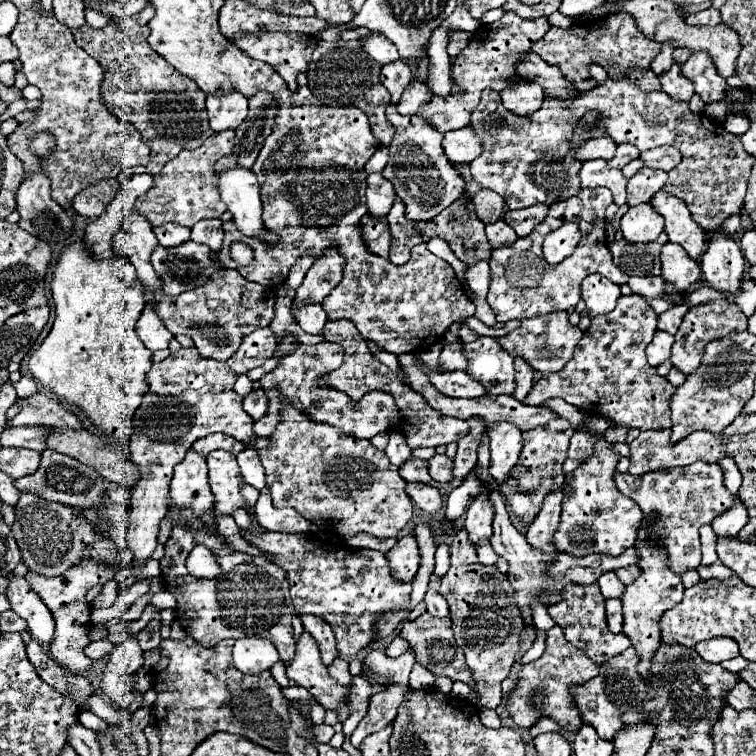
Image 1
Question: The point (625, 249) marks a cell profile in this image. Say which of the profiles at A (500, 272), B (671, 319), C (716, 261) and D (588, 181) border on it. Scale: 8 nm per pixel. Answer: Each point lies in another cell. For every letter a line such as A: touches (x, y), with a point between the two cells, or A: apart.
A: touches (615, 263)
B: apart
C: apart
D: apart

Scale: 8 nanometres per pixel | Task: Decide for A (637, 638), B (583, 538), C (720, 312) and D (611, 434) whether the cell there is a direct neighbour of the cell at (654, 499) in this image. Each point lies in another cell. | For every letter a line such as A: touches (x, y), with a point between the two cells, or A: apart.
A: touches (659, 547)
B: touches (626, 495)
C: apart
D: apart

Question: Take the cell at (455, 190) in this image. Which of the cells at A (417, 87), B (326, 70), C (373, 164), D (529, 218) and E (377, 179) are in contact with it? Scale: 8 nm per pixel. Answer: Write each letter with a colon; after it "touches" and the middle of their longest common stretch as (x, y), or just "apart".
A: touches (403, 113)
B: touches (389, 123)
C: touches (387, 160)
D: apart
E: touches (391, 183)

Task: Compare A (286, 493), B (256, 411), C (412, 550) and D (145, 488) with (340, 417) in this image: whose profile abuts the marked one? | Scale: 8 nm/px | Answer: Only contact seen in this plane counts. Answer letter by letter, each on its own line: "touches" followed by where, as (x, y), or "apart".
A: touches (311, 419)
B: touches (268, 403)
C: apart
D: touches (252, 430)

